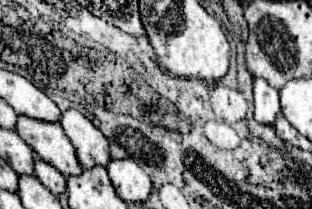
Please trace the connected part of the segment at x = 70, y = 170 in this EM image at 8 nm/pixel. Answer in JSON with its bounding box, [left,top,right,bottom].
[16,116,82,176]

